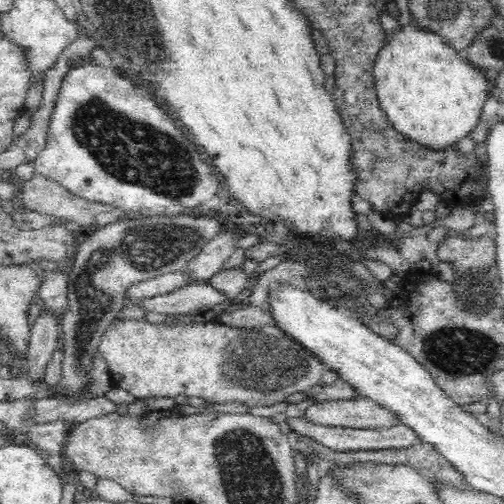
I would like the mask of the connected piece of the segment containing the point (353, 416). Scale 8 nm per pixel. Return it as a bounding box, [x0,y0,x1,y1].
[304,396,401,428]

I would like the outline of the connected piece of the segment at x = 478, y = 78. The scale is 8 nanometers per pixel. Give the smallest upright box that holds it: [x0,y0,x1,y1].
[373,24,489,150]

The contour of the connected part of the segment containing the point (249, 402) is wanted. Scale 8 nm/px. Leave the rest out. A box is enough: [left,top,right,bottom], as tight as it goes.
[99,319,327,407]

